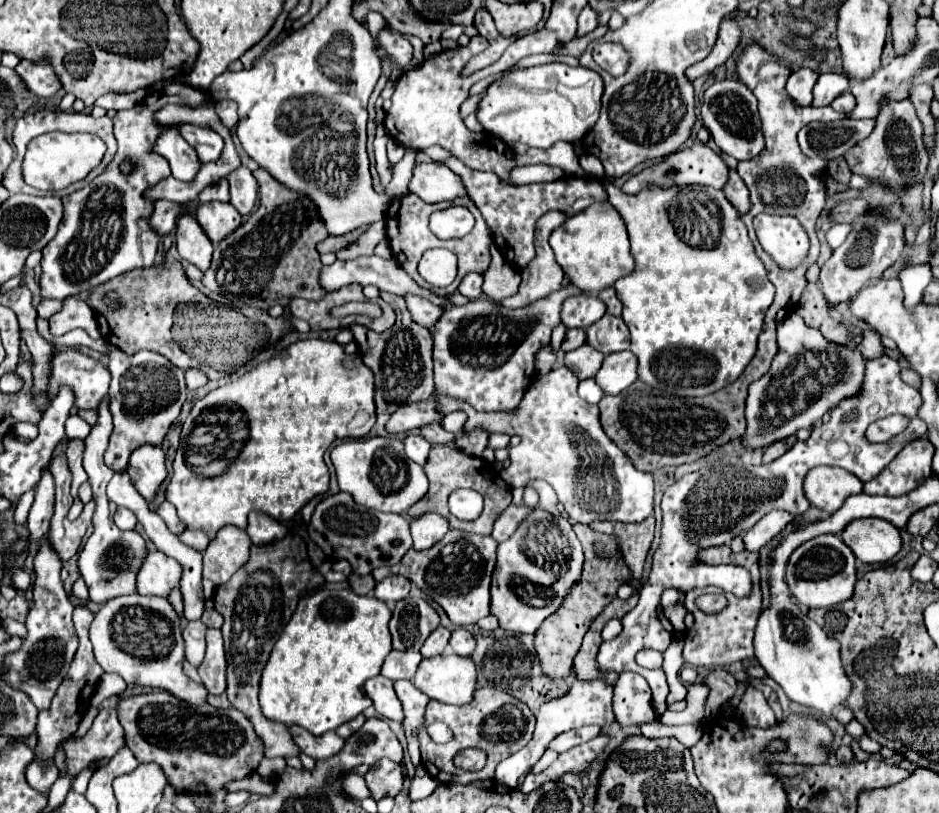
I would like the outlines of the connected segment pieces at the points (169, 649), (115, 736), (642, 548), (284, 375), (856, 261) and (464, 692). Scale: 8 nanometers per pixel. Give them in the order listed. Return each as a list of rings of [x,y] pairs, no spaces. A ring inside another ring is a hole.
[[[124,595],[114,597],[96,613],[90,627],[96,661],[108,673],[118,673],[126,683],[160,687],[190,705],[206,705],[208,689],[182,673],[184,643],[180,617],[164,597]]]
[[[100,709],[88,733],[80,739],[62,743],[66,751],[68,775],[78,775],[90,763],[110,759],[124,745],[124,729],[118,723],[116,709]]]
[[[646,517],[640,523],[612,523],[612,521],[594,521],[590,525],[594,531],[602,533],[614,533],[620,539],[620,547],[624,551],[624,561],[632,569],[632,585],[640,585],[642,577],[642,567],[654,537],[654,517]]]
[[[304,339],[288,345],[286,349],[278,351],[272,359],[258,363],[254,369],[246,371],[238,379],[198,399],[190,413],[202,413],[202,409],[208,409],[210,405],[222,405],[222,401],[230,401],[230,405],[242,405],[242,409],[246,409],[248,437],[240,439],[238,445],[232,445],[230,437],[226,439],[214,437],[214,441],[208,443],[202,441],[204,437],[196,437],[200,439],[196,451],[194,441],[190,443],[190,439],[194,437],[184,437],[186,441],[182,441],[184,445],[178,447],[174,459],[174,477],[166,489],[166,499],[174,503],[174,507],[178,509],[178,517],[188,525],[188,529],[204,529],[210,539],[216,535],[218,529],[226,525],[236,525],[244,529],[246,517],[254,509],[268,513],[276,521],[294,519],[312,497],[328,489],[330,475],[328,467],[322,465],[322,455],[334,443],[334,439],[338,439],[348,430],[349,436],[346,438],[363,438],[376,422],[374,373],[364,365],[358,353],[346,353],[346,349],[336,341],[324,341],[324,339]],[[196,453],[206,455],[214,453],[216,459],[226,459],[228,467],[216,477],[196,473],[190,461],[190,457]]]
[[[852,199],[838,205],[830,213],[830,217],[838,223],[850,223],[854,227],[846,243],[832,253],[832,257],[824,263],[820,271],[820,285],[824,289],[824,295],[828,303],[836,305],[840,301],[854,297],[862,287],[878,281],[878,277],[882,277],[882,273],[900,259],[904,247],[904,229],[896,221],[872,217],[872,213],[868,211],[868,203],[864,199]]]
[[[442,653],[422,659],[414,675],[414,685],[440,703],[466,705],[474,695],[476,669],[470,657]]]

